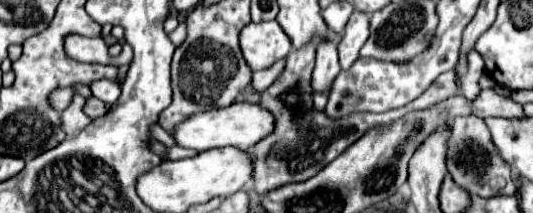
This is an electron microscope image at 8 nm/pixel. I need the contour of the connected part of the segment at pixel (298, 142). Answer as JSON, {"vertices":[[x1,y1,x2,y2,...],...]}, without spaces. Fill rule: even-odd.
{"vertices":[[304,46,302,50,292,50,286,56,286,66,282,74,276,78,276,82,266,88,262,94,262,106,270,108,270,112,276,116,276,128,270,136,266,136,262,142,258,142,252,148,254,154,254,190,264,196,278,186,304,182,318,174,322,168,326,168,332,160,336,160,346,148,350,148,358,138,362,138,370,128,376,126,390,126,396,120,404,118,408,112,414,110,426,110,434,104,440,104,442,100,458,94,458,86,454,82,454,70,440,74,430,90,426,90,422,96,418,96,408,106,402,106,398,110,386,112,386,114,352,114,350,118,332,120,326,118,324,112,316,112,312,108,312,94,310,94,310,74,314,70,314,46]]}

